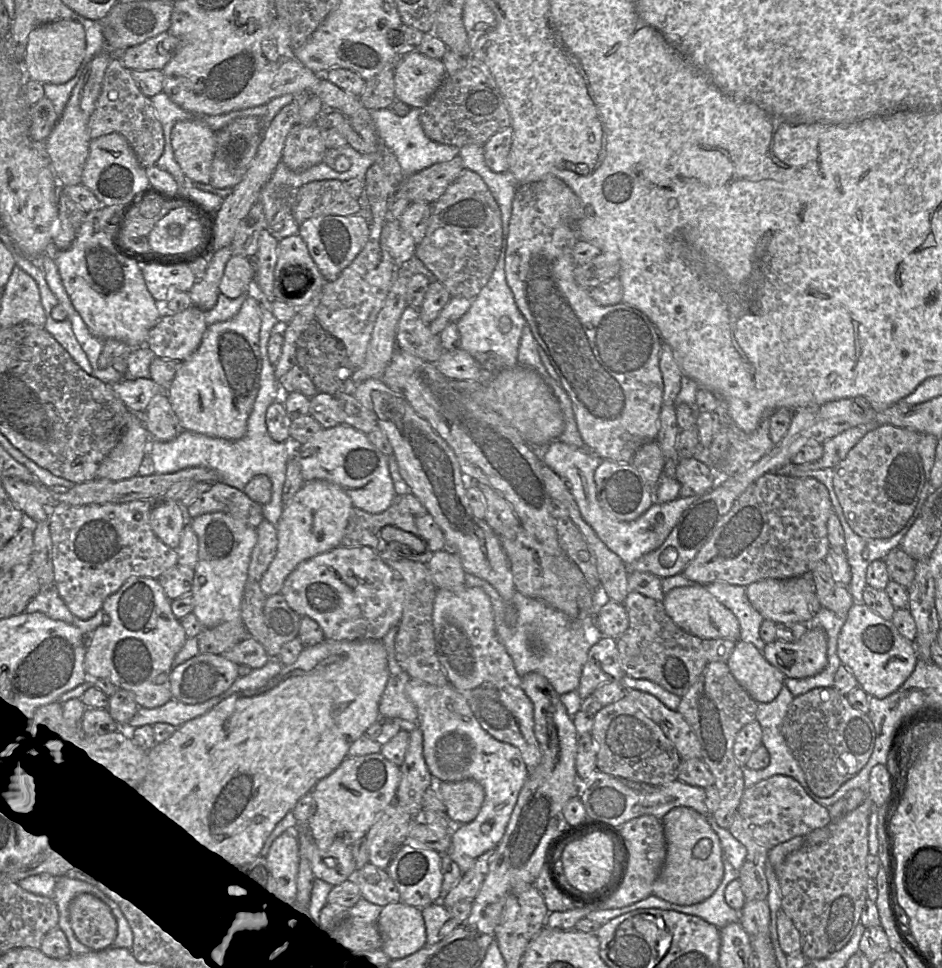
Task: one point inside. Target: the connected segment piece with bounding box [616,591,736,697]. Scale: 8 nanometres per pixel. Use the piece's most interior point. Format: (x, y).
(653, 647)

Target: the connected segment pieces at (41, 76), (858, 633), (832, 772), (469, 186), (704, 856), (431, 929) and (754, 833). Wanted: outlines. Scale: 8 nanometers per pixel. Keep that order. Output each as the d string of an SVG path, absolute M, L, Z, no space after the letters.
M62 19L43 24L33 29L23 59L23 70L27 79L42 84L64 84L69 81L81 65L86 48L83 25L76 19Z
M853 600L837 639L837 656L841 664L847 667L854 675L858 686L867 695L883 699L895 692L910 676L918 661L913 641L903 637L890 620L869 609L863 602Z
M833 687L813 688L794 697L782 720L781 733L803 771L810 791L821 798L833 795L843 783L853 778L865 766L875 743L875 729L868 715L854 709L846 696Z
M464 168L446 191L430 204L425 237L415 257L453 298L474 299L487 284L498 262L502 245L499 206L483 179Z
M679 806L662 819L666 858L652 886L652 895L671 904L688 906L709 898L723 878L723 851L720 841L705 818L695 810Z
M441 903L422 908L421 914L425 925L425 945L434 945L457 927L457 923Z
M773 775L745 788L737 812L752 838L768 850L831 823L827 808L812 800L797 781L784 775Z

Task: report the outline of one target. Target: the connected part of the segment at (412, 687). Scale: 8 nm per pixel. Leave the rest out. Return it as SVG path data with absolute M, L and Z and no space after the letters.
M410 679L405 693L418 712L416 725L423 733L423 756L435 782L474 780L485 792L477 817L465 825L455 825L446 855L466 873L476 859L500 843L528 770L518 748L490 736L474 717L466 699L451 684L434 686Z

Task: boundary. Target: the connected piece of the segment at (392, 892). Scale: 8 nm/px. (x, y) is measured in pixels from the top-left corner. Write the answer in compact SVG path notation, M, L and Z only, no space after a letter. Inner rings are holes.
M367 863L351 878L359 887L361 898L378 905L399 902L400 896L386 870Z

